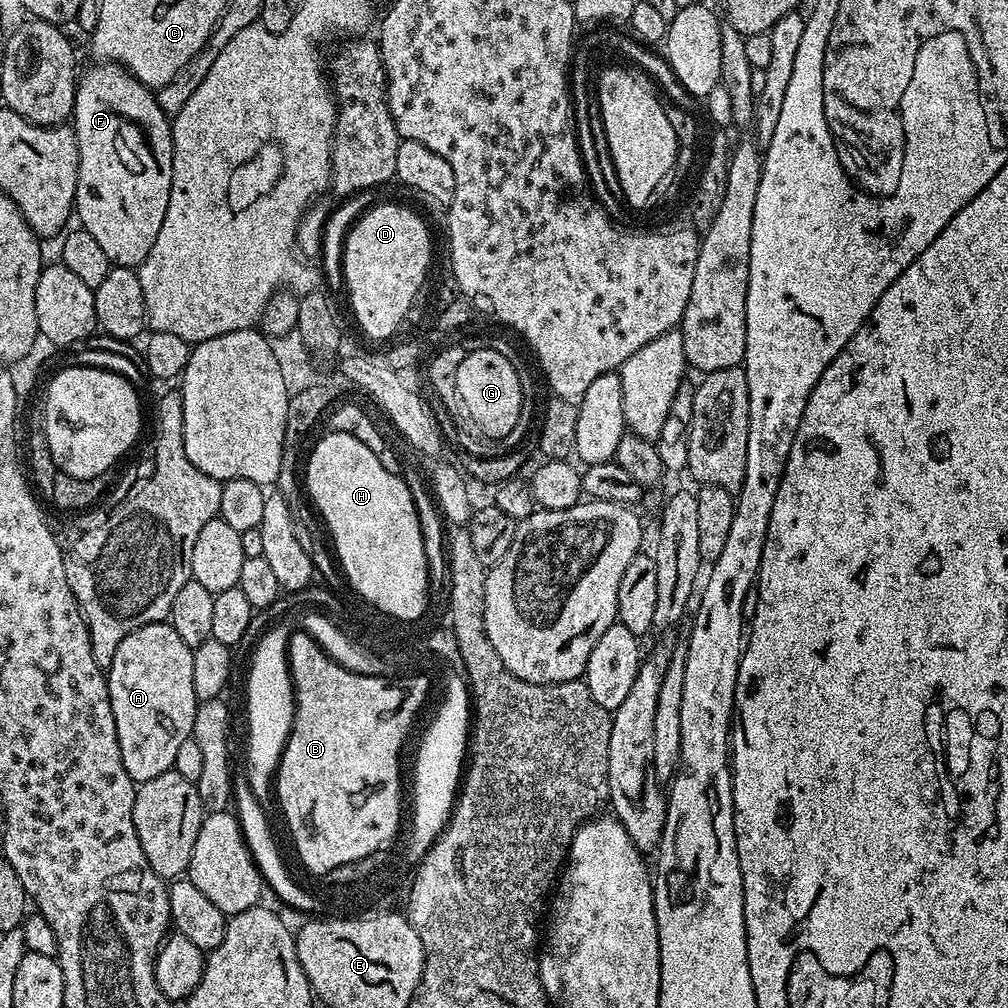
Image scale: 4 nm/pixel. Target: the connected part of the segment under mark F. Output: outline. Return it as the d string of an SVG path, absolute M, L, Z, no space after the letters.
M96 62L93 68L83 69L76 86L76 105L70 117L70 127L76 134L78 142L78 186L74 216L79 227L85 228L92 235L98 246L102 246L106 258L117 268L136 268L150 254L150 246L154 246L154 238L158 238L158 229L162 226L162 218L166 218L166 206L172 193L172 121L160 109L156 101L156 92L147 88L141 80L134 78L132 73L119 62Z

